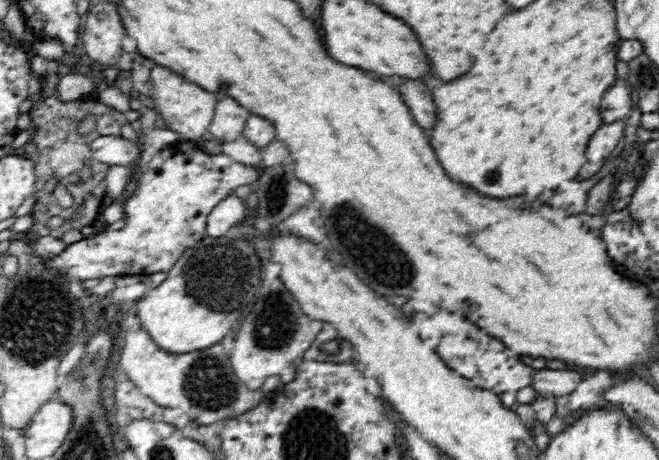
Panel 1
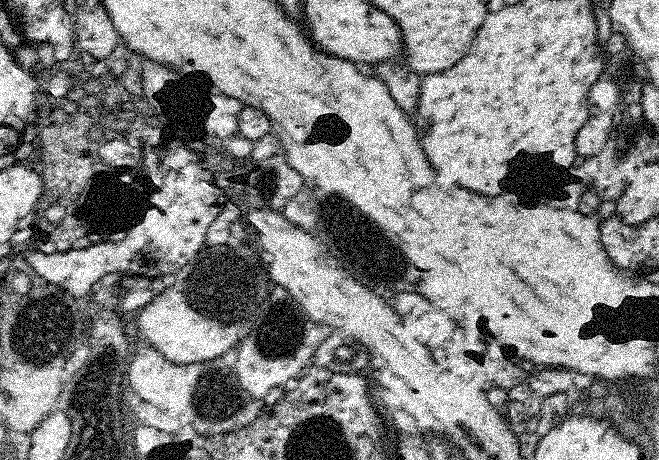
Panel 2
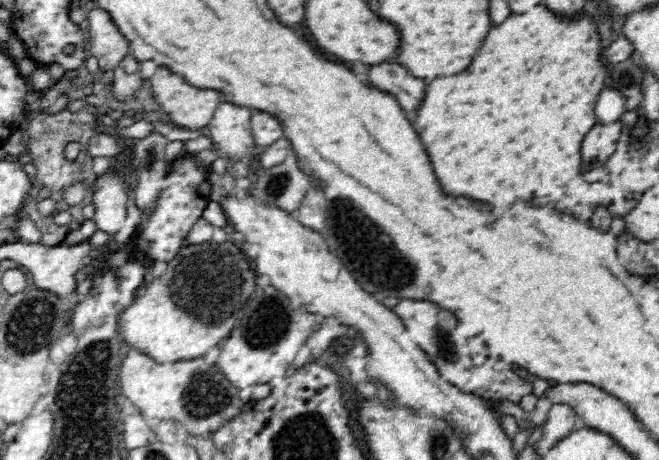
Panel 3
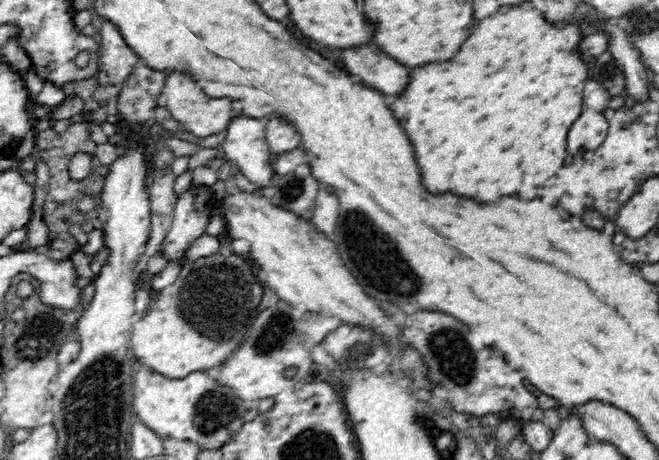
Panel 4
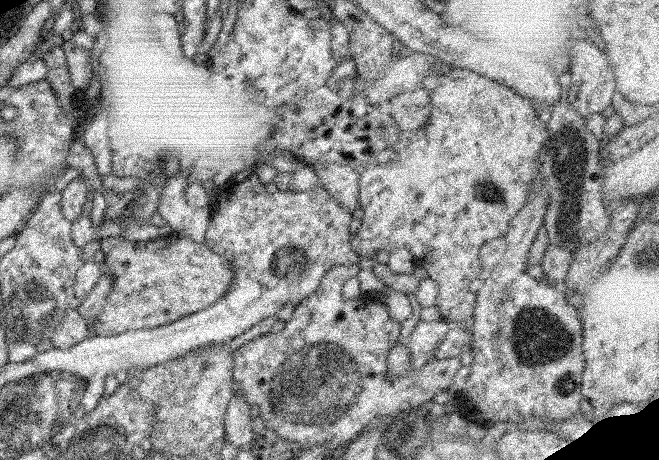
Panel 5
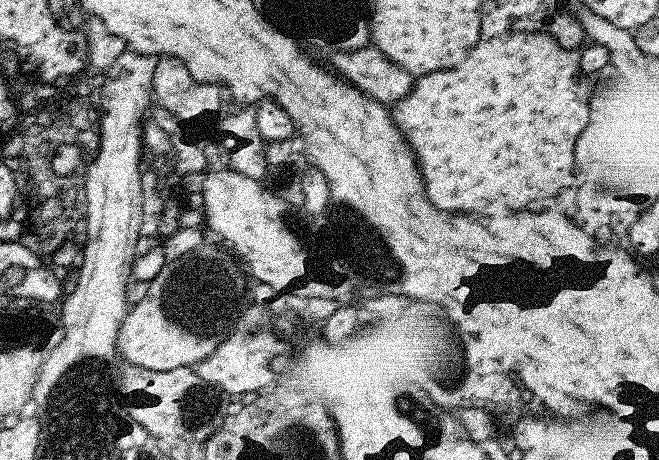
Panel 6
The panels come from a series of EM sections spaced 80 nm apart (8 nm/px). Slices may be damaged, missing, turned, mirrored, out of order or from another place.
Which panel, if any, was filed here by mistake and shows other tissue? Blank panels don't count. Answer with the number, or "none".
5

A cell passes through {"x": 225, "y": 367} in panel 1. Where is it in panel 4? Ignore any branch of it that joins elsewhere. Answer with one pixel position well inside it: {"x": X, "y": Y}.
{"x": 211, "y": 415}

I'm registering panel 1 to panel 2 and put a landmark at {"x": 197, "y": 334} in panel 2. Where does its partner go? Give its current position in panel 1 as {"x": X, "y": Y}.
{"x": 188, "y": 327}

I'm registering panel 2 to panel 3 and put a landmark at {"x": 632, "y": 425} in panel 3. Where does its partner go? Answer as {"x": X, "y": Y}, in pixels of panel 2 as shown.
{"x": 623, "y": 418}

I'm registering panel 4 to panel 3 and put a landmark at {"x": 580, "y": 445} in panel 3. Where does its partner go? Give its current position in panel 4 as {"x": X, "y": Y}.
{"x": 591, "y": 455}

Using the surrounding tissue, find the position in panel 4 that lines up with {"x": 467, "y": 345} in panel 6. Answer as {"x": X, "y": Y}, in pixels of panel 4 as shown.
{"x": 478, "y": 355}

